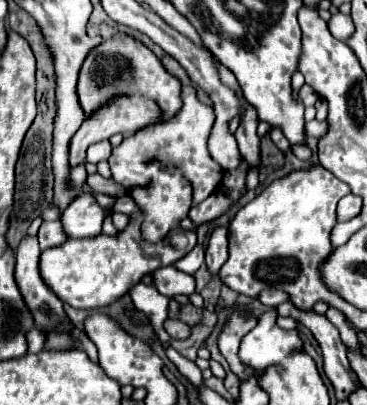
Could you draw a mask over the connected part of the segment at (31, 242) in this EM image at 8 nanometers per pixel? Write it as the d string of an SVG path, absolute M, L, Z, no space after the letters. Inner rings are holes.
M26 235L20 241L20 247L16 249L16 283L20 287L20 293L24 295L24 301L28 303L28 307L32 307L32 315L36 319L36 327L42 327L42 329L48 331L48 341L46 341L46 347L44 349L70 349L70 347L80 347L68 335L70 321L68 321L68 315L64 311L64 303L42 281L40 267L38 267L40 253L42 253L42 249L38 247L38 237L36 235Z

